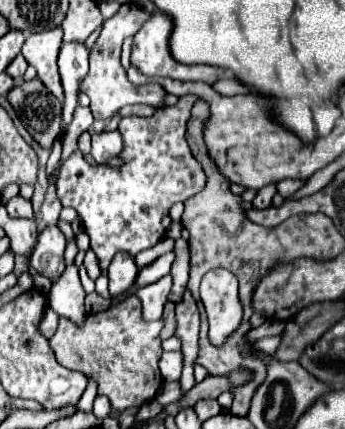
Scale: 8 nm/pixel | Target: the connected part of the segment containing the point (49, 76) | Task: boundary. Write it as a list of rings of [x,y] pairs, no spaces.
[[[54,28],[42,34],[32,34],[22,46],[22,56],[30,66],[36,68],[42,84],[64,104],[62,80],[56,66],[60,44],[62,44],[62,28]]]

